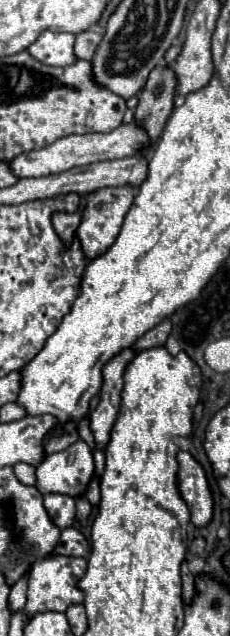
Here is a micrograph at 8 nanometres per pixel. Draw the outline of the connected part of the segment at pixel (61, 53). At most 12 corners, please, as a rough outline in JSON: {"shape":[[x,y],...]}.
{"shape":[[41,32],[27,52],[47,66],[69,66],[73,34]]}

